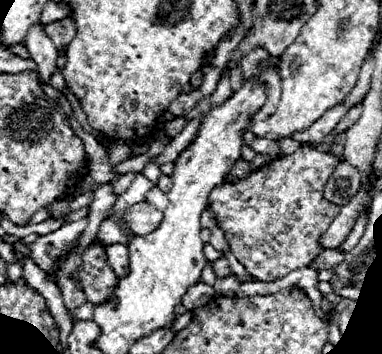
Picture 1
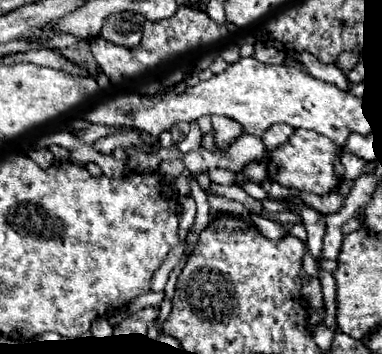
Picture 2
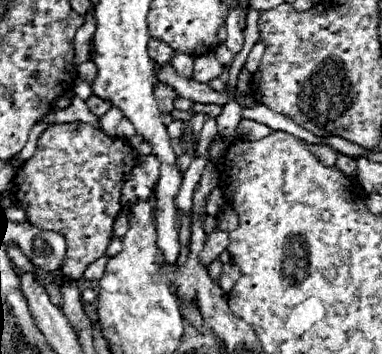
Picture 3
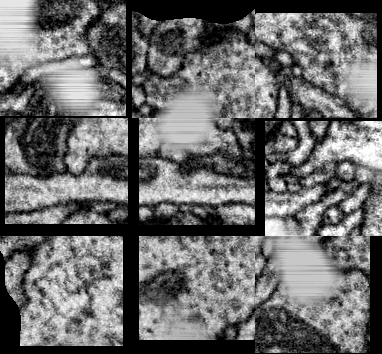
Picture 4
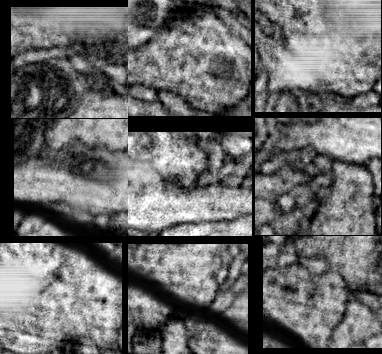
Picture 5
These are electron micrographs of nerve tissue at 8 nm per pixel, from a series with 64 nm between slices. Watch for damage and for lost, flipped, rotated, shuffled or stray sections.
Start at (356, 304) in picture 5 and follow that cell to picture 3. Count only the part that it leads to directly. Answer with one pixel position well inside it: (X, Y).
(268, 0)

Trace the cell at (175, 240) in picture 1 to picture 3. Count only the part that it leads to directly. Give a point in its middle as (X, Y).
(126, 75)

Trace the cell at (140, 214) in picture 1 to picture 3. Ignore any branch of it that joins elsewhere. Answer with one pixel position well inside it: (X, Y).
(165, 94)

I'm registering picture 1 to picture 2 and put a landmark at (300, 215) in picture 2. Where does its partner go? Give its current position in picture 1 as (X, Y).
(47, 244)

